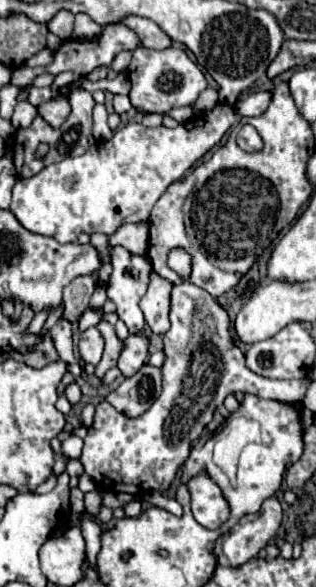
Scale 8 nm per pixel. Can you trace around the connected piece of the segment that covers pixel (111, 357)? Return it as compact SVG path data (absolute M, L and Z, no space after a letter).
M101 320L101 322L97 324L97 328L99 328L99 332L101 332L103 338L105 338L105 350L103 350L101 362L95 366L95 376L97 376L97 378L103 378L105 372L117 364L117 358L119 358L119 352L121 352L121 348L123 348L123 344L121 344L121 340L115 336L113 326L107 324L105 320Z

